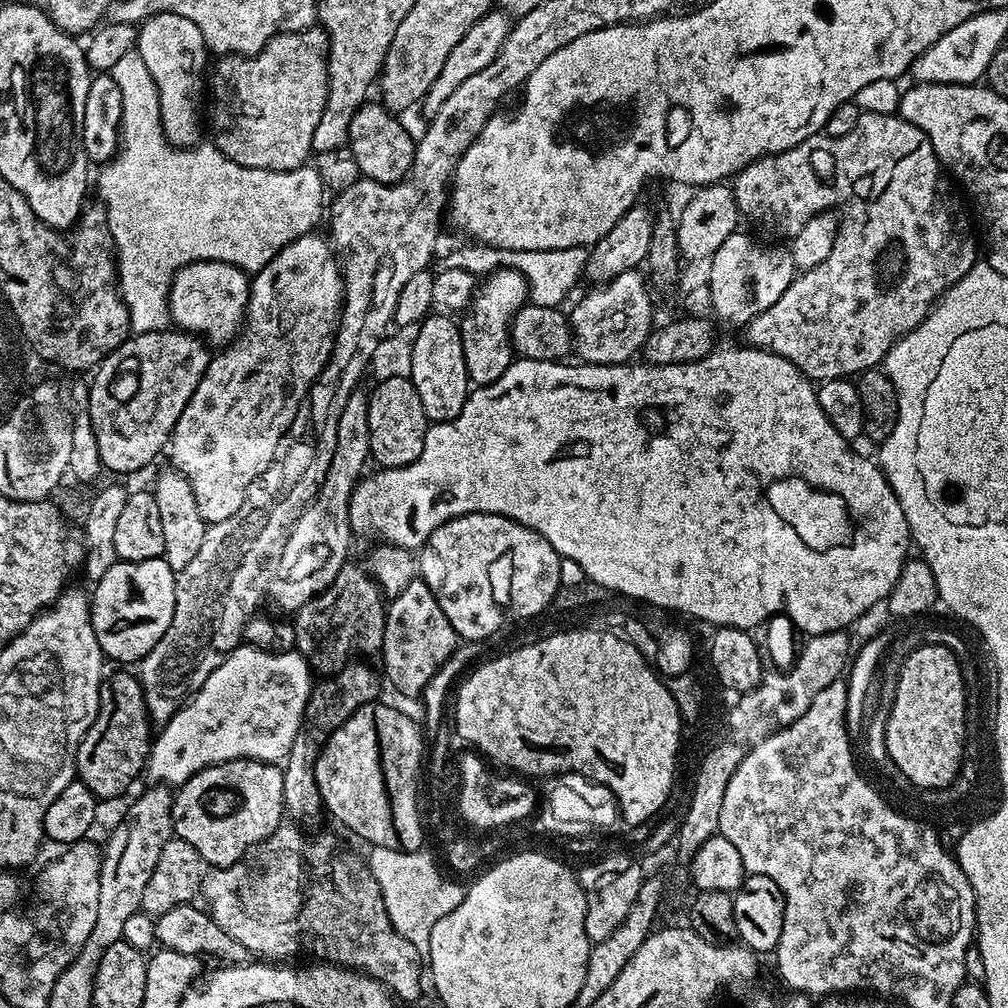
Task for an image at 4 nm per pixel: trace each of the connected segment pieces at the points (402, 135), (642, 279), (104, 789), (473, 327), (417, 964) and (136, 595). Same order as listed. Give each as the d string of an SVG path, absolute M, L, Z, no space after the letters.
M366 102L350 121L347 147L358 162L358 170L365 180L397 184L412 169L412 155L416 152L416 140L400 125L401 117L384 107L383 103Z
M633 270L626 274L618 274L618 278L609 280L603 285L602 292L608 295L608 300L591 300L584 296L570 311L570 321L572 328L572 343L574 352L585 364L626 364L633 359L632 356L643 349L648 341L648 335L654 330L652 324L652 296L649 281L645 273L640 270Z
M116 672L110 676L100 685L98 714L86 730L76 755L78 780L85 784L100 802L122 795L142 776L150 751L150 721L139 679L128 672Z
M497 268L487 273L489 276L483 277L482 283L477 287L476 297L472 299L471 306L463 313L459 321L460 337L462 338L462 354L466 358L466 370L469 381L473 385L483 386L493 384L509 368L514 359L512 349L511 334L509 325L512 323L515 314L528 300L528 283L526 278L513 268Z
M284 822L274 830L274 834L270 834L261 844L257 844L237 864L232 864L229 868L212 868L205 875L202 885L202 900L205 900L203 903L206 905L208 915L212 917L214 922L218 922L218 926L222 926L222 930L226 930L226 934L230 934L230 938L242 942L242 946L246 946L246 950L250 950L257 957L267 958L272 962L280 962L283 961L280 960L283 956L296 956L299 952L309 952L310 955L317 956L315 958L317 961L328 961L342 968L362 972L372 980L377 980L397 1001L418 999L424 984L426 988L425 957L420 956L418 950L414 950L413 944L406 942L406 938L402 938L402 934L398 934L394 930L394 926L390 922L390 914L386 914L382 890L372 876L372 871L369 870L367 863L361 857L359 860L350 849L344 848L342 841L335 840L332 836L312 835L316 834L305 834L295 823Z
M117 560L114 566L110 566L110 570L106 570L106 574L102 574L102 578L95 581L94 588L96 588L96 600L94 596L94 607L91 609L92 625L96 631L98 638L98 646L104 649L105 657L112 658L112 656L135 656L135 661L143 660L146 654L150 654L150 650L155 641L159 640L160 633L166 630L168 625L168 617L174 614L174 598L176 597L176 573L168 568L165 560L147 560L146 562L126 562L125 560Z

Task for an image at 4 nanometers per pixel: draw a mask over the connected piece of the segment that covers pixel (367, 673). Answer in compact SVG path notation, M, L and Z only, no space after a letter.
M350 662L341 668L331 678L324 680L313 687L306 702L306 710L302 714L302 722L298 726L298 734L294 734L294 742L290 746L286 759L283 761L284 777L282 778L282 798L284 810L289 821L295 822L301 829L312 830L320 820L320 815L325 815L326 809L316 781L316 763L324 744L364 704L371 704L377 699L380 684L376 681L376 672L367 668L367 663Z

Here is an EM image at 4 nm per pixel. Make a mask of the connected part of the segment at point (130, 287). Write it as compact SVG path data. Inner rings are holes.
M133 50L122 54L118 62L110 70L114 82L118 82L118 90L122 90L122 122L120 123L120 146L116 149L115 156L99 169L100 172L100 196L105 217L108 222L108 232L112 235L114 245L114 256L118 261L118 287L120 296L128 311L128 326L133 333L137 332L163 332L169 327L170 317L168 315L168 295L172 285L172 277L180 268L193 264L199 260L217 260L233 264L249 274L255 274L267 266L270 261L280 253L290 242L297 240L299 236L309 235L312 228L320 220L320 215L326 212L326 189L322 178L318 178L315 167L305 166L294 170L258 170L238 166L230 158L226 158L211 142L200 142L195 146L178 148L164 137L162 122L160 121L160 89L154 86L154 78L150 70L146 70L146 62L139 52Z

